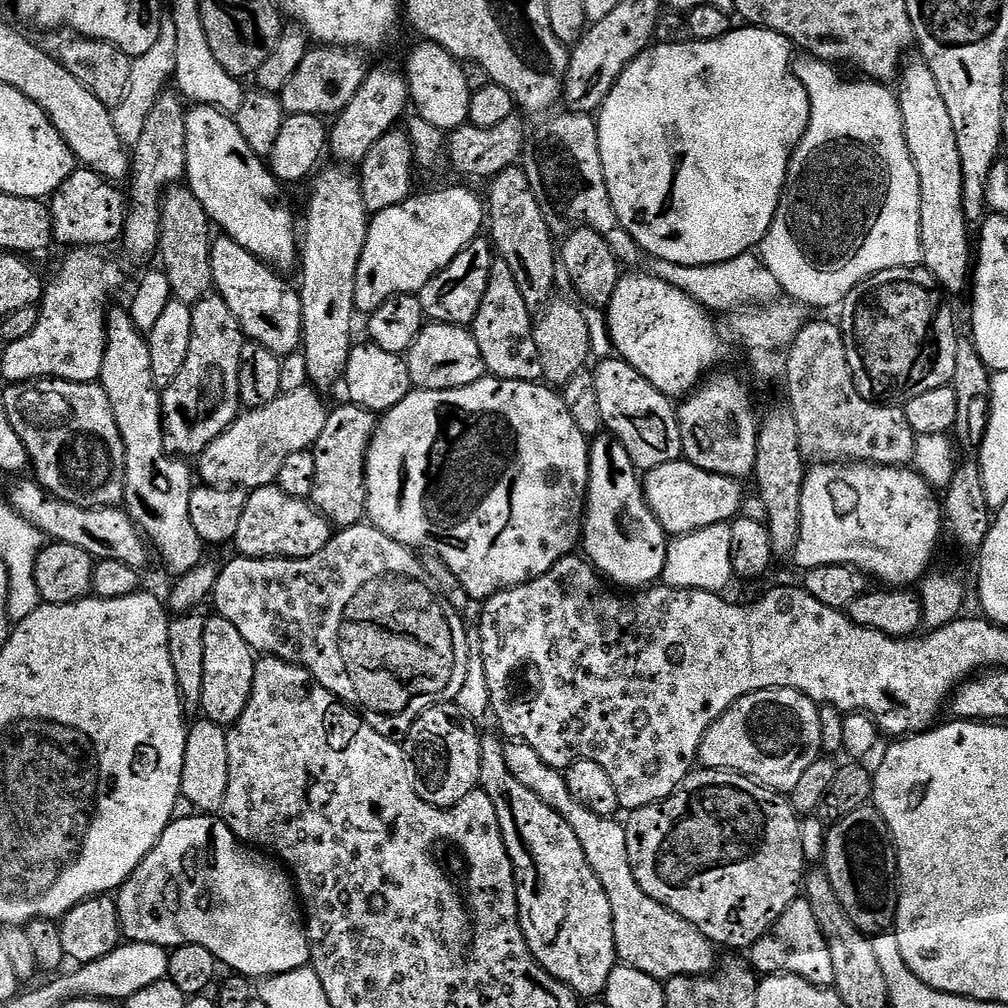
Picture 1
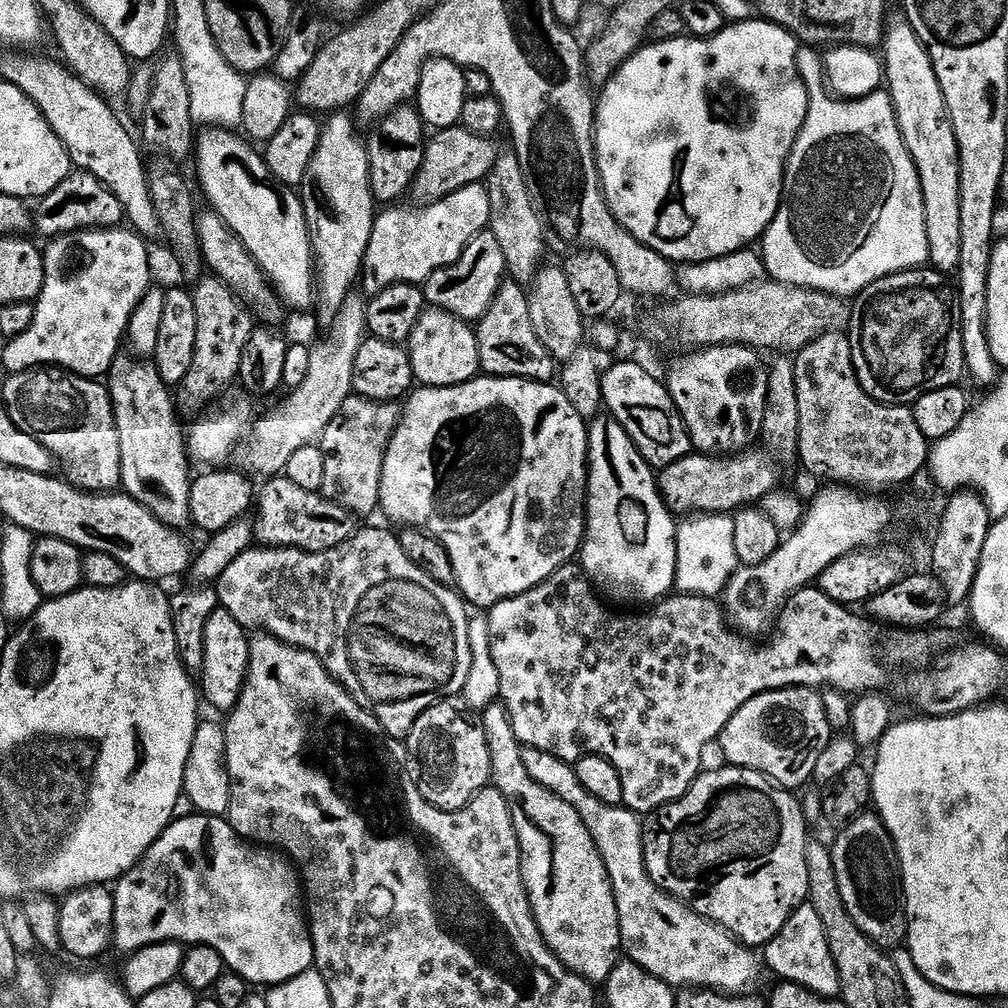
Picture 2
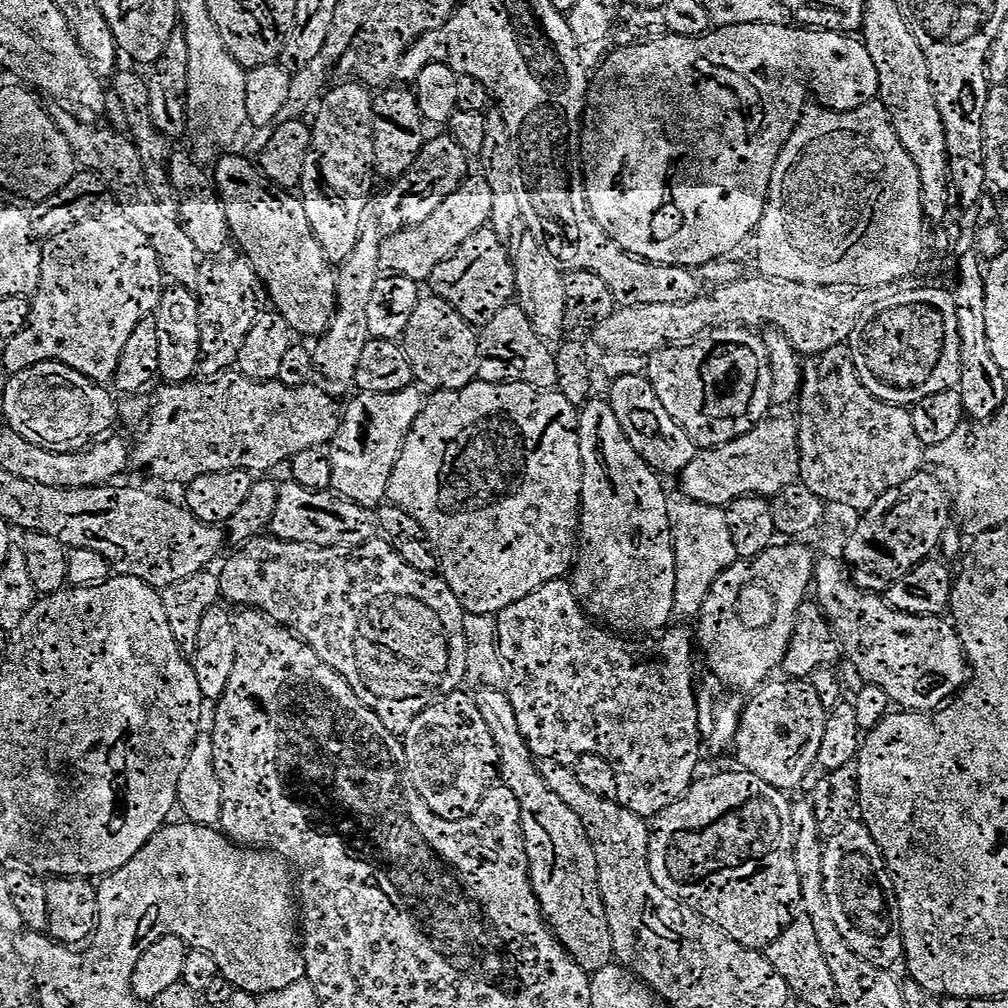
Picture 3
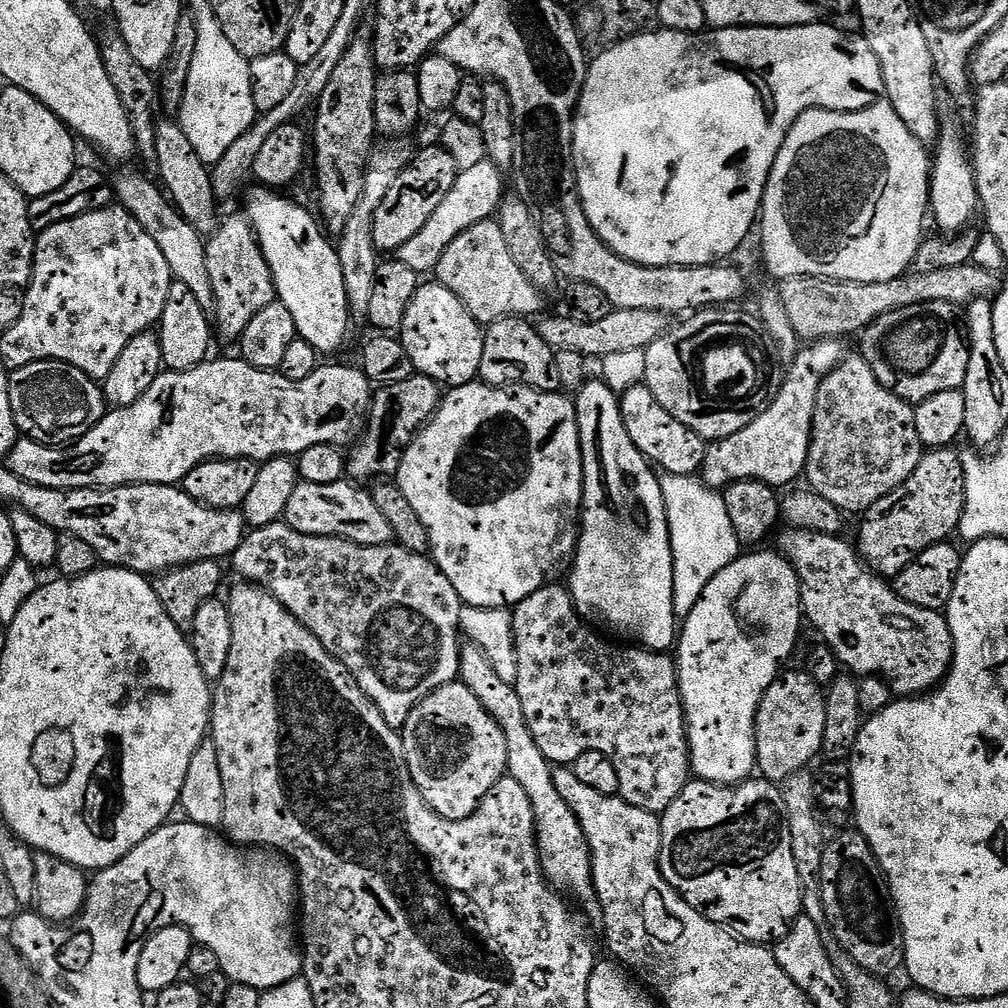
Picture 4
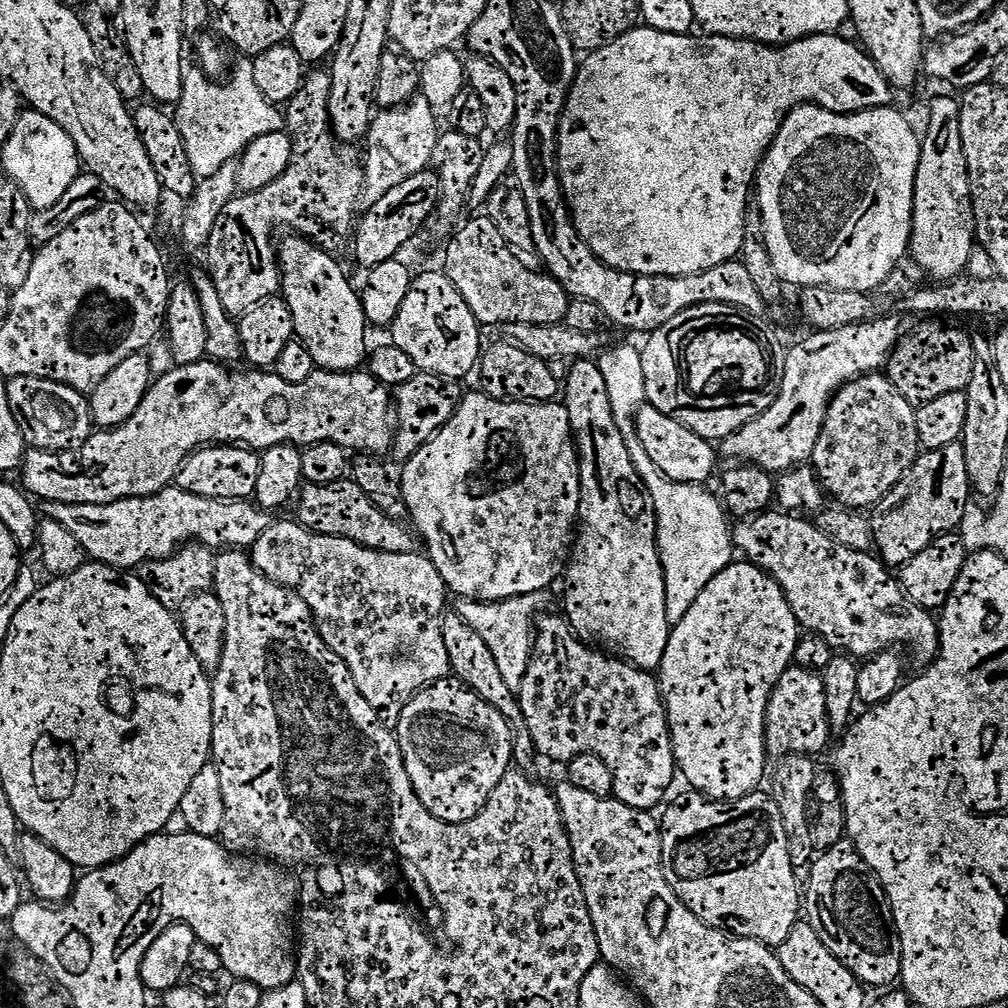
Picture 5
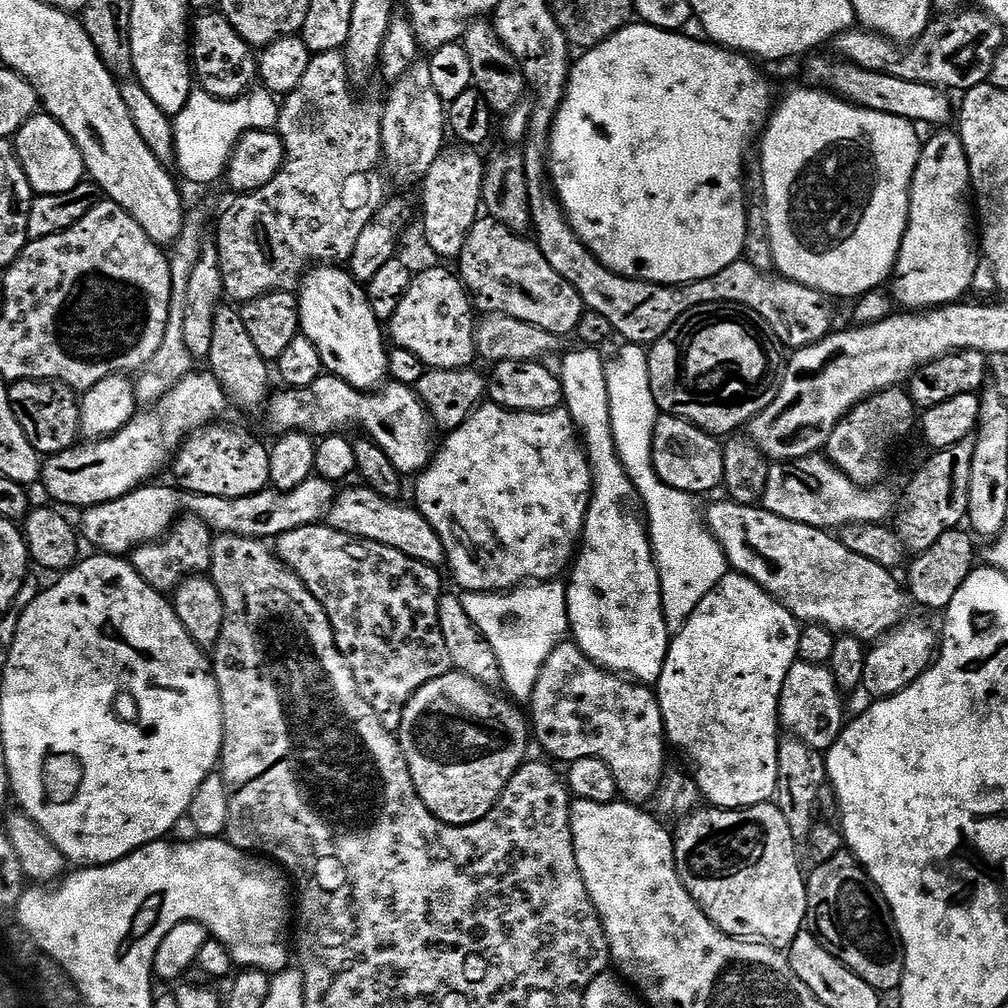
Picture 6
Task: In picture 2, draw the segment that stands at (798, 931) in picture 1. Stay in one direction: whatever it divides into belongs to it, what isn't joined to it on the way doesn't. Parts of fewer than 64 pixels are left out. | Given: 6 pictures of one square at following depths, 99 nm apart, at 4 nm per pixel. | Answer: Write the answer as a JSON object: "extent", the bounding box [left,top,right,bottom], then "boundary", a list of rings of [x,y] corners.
{"extent":[762,902,840,998],"boundary":[[[805,902],[801,908],[793,908],[790,918],[782,926],[782,930],[770,943],[763,945],[762,960],[774,975],[781,981],[798,986],[810,986],[810,991],[820,990],[820,996],[836,998],[840,996],[840,979],[838,966],[834,966],[834,958],[830,954],[830,942],[826,938],[826,930],[822,918],[818,918],[818,910],[814,910],[811,902]]]}

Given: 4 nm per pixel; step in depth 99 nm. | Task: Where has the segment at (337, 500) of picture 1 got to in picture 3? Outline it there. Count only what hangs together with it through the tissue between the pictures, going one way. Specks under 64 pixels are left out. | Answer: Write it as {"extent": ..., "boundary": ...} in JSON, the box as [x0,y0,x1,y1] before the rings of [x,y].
{"extent":[328,386,426,510],"boundary":[[[416,386],[397,392],[360,392],[349,402],[348,408],[346,404],[340,428],[328,452],[332,463],[331,491],[335,495],[369,510],[379,509],[388,500],[392,471],[426,403],[423,394]]]}

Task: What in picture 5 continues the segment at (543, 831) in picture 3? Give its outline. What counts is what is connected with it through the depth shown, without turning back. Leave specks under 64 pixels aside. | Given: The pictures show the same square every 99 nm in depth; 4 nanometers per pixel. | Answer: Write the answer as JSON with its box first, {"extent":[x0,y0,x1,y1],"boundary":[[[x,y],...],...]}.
{"extent":[444,610,538,770],"boundary":[[[455,610],[445,615],[444,637],[446,652],[450,654],[451,675],[462,681],[472,692],[479,694],[486,702],[490,702],[494,710],[502,713],[508,723],[515,726],[512,746],[515,767],[520,770],[531,769],[532,759],[537,759],[538,756],[536,744],[532,740],[530,730],[524,724],[524,715],[520,709],[517,693],[512,692],[510,686],[506,686],[501,672],[498,671],[498,662],[494,662],[494,654],[490,654],[490,646],[486,646],[482,634],[478,634],[478,630],[474,630],[474,626],[470,626],[470,622],[466,622],[466,618],[462,618]]]}

